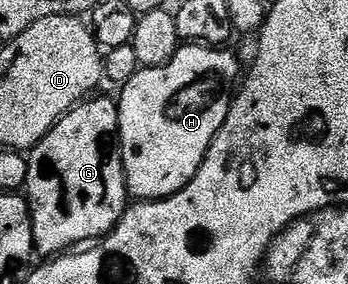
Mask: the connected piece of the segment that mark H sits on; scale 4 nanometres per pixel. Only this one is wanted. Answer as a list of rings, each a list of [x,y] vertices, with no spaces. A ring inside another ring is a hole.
[[[186,43],[179,46],[178,52],[168,61],[159,67],[142,67],[134,76],[132,81],[121,84],[120,91],[122,96],[117,96],[118,105],[118,146],[122,148],[122,164],[126,174],[126,190],[135,200],[153,201],[156,199],[166,199],[170,195],[180,193],[196,177],[196,173],[202,168],[202,162],[206,160],[208,149],[216,137],[216,133],[224,125],[224,121],[230,112],[232,96],[240,83],[240,74],[238,75],[238,59],[226,47],[204,47],[200,43]]]

